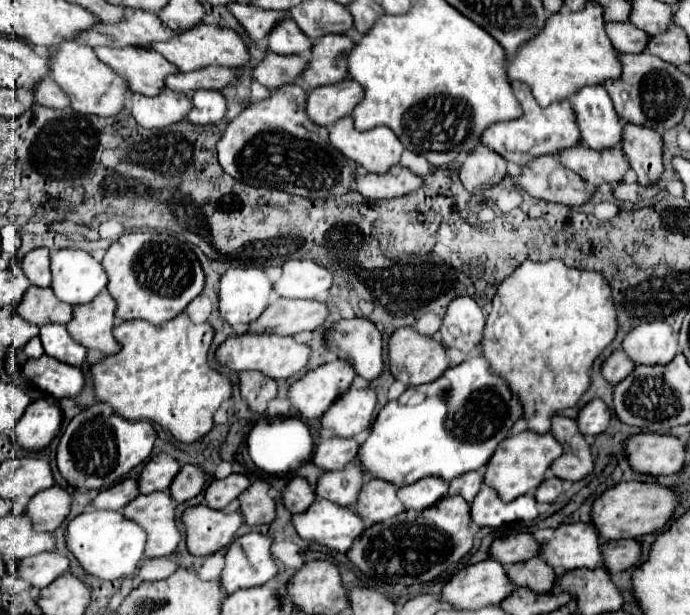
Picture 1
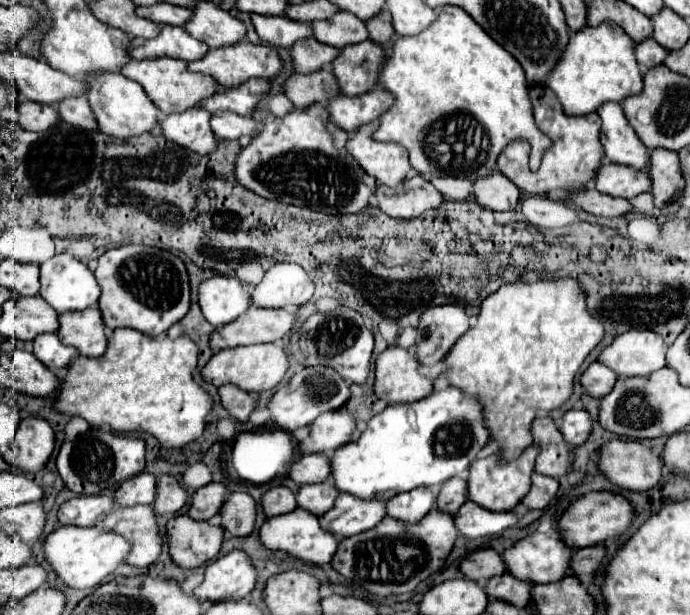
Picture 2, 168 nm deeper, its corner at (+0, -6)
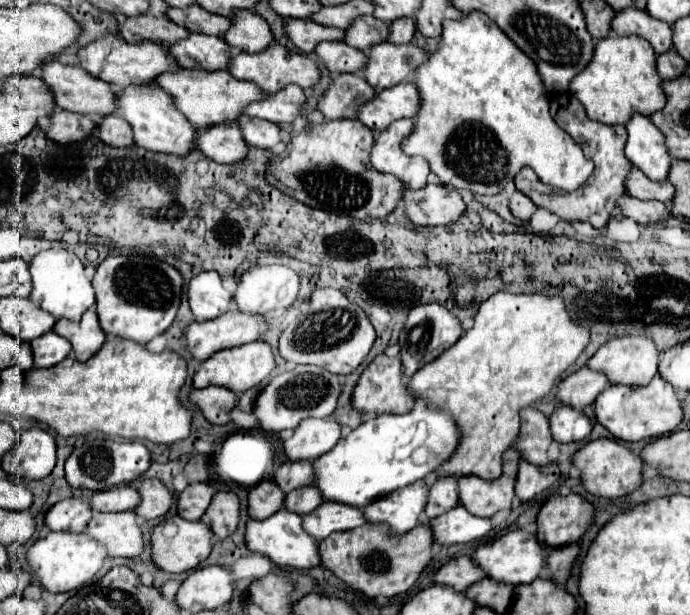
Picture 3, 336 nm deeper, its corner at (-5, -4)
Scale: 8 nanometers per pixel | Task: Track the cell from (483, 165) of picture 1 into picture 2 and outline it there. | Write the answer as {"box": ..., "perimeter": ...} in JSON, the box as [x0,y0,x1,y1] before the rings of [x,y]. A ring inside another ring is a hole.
{"box":[475,172,521,212],"perimeter":[[[493,172],[489,174],[489,178],[475,182],[475,194],[481,206],[505,212],[517,208],[521,190],[513,182],[509,182],[501,172]]]}

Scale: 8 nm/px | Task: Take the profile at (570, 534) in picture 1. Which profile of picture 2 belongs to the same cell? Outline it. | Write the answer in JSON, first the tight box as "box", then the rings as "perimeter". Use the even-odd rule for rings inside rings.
{"box":[501,530,571,584],"perimeter":[[[549,530],[549,532],[533,532],[525,536],[515,546],[503,550],[501,560],[505,562],[507,572],[513,574],[515,578],[533,584],[547,584],[547,582],[557,582],[557,578],[565,576],[565,570],[569,566],[569,554],[571,550],[565,546],[563,534],[559,530]]]}

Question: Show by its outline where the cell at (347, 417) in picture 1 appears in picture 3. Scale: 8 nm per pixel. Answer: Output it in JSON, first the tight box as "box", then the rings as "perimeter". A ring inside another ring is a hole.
{"box":[284,416,342,460],"perimeter":[[[334,416],[306,418],[294,430],[294,434],[288,440],[284,440],[284,454],[288,460],[316,460],[322,454],[326,454],[328,450],[332,450],[340,438],[342,438],[342,424],[338,420],[334,420]]]}

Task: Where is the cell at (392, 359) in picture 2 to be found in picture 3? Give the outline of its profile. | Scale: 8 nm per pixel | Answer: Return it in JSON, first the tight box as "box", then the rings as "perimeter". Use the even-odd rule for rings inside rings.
{"box":[352,354,416,414],"perimeter":[[[386,354],[376,356],[358,380],[358,384],[354,388],[354,394],[352,394],[352,404],[360,412],[378,412],[378,414],[384,414],[384,412],[392,412],[392,414],[410,412],[410,408],[416,404],[416,396],[408,390],[402,360],[398,356],[390,358]]]}

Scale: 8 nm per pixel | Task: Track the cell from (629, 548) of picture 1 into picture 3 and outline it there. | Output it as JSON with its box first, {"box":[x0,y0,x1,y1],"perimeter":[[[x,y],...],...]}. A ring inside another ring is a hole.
{"box":[548,544,580,586],"perimeter":[[[578,544],[554,548],[548,556],[548,570],[550,570],[552,580],[556,580],[560,586],[564,586],[570,578],[570,572],[572,572],[572,566],[574,566],[578,554],[580,554]]]}

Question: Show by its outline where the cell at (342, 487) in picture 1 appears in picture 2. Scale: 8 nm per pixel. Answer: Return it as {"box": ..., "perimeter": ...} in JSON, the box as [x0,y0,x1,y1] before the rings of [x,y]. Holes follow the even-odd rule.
{"box":[295,480,337,516],"perimeter":[[[331,480],[321,482],[321,484],[305,484],[299,488],[295,498],[297,498],[299,508],[303,508],[315,516],[321,516],[333,508],[333,500],[337,498],[337,490],[333,488]]]}

